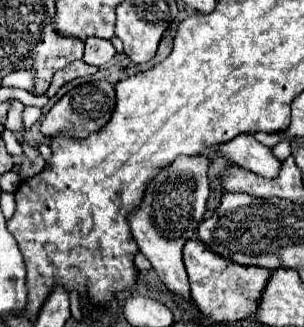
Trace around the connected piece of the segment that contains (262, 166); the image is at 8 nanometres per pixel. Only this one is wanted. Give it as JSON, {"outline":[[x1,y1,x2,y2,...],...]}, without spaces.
{"outline":[[239,134,237,138,223,142,215,146,213,150,223,154,229,162,249,168,251,172,265,176,265,178,277,176,277,168,281,166,281,162,273,156,271,148,257,142,253,134]]}

